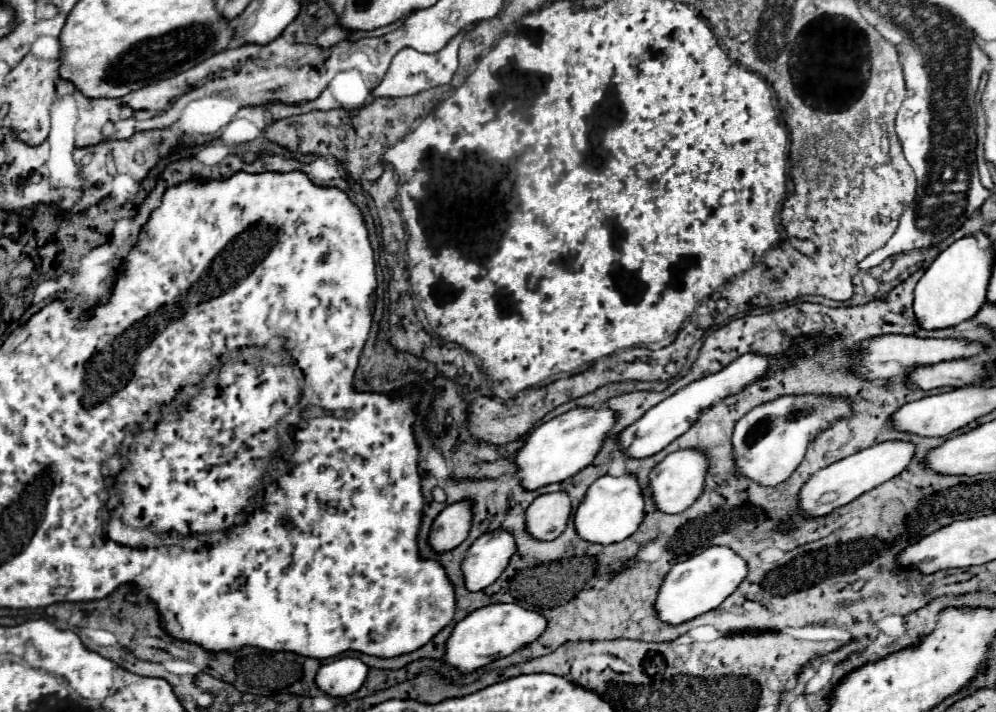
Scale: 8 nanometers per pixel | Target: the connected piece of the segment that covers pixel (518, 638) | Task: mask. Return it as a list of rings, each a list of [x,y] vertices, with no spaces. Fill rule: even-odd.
[[[514,602],[510,604],[490,604],[486,608],[480,608],[460,620],[452,632],[452,636],[446,642],[446,660],[448,664],[454,664],[460,672],[472,672],[480,666],[490,664],[496,658],[508,656],[516,652],[522,646],[528,646],[534,642],[542,632],[546,630],[548,620],[536,612],[522,608]]]

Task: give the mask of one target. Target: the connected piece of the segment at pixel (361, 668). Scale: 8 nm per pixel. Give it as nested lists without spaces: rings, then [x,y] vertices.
[[[346,656],[324,664],[316,674],[316,684],[330,696],[348,696],[364,684],[368,670],[360,658]]]

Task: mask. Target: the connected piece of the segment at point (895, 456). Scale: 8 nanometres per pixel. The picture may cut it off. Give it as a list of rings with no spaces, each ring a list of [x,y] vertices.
[[[886,440],[880,444],[874,444],[866,450],[860,450],[840,462],[834,462],[828,468],[822,468],[818,474],[814,474],[804,488],[800,490],[800,508],[806,510],[806,516],[826,516],[830,514],[834,508],[844,506],[852,500],[856,500],[858,496],[862,496],[864,492],[880,486],[882,482],[898,476],[902,470],[906,470],[906,466],[910,464],[912,456],[916,452],[914,442],[906,442],[906,440]]]

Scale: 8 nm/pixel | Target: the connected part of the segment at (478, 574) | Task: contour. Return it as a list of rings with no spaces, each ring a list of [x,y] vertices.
[[[502,528],[482,534],[470,546],[468,558],[462,562],[466,588],[470,592],[478,592],[496,582],[516,548],[514,536]]]

